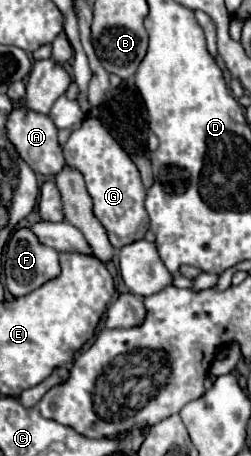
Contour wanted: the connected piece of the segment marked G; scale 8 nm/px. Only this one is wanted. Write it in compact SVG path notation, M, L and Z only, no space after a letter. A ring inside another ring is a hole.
M88 115L82 121L82 127L72 131L63 146L63 154L66 165L82 173L86 189L92 197L92 213L106 229L110 245L118 251L124 245L144 239L144 233L148 231L148 213L144 209L146 189L142 185L138 167L134 165L130 155L122 149L122 145L102 125L102 121L94 115ZM80 153L86 153L84 159Z

